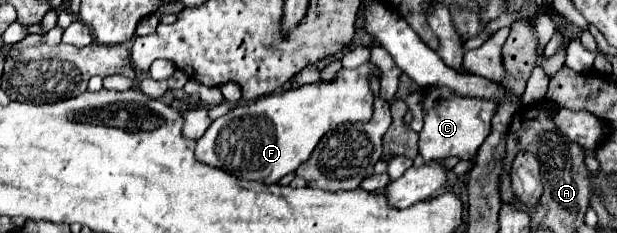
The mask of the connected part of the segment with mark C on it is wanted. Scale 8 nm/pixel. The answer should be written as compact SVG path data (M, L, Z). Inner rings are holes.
M445 85L427 87L423 91L423 131L419 135L419 153L429 163L445 157L473 159L481 143L491 133L491 117L495 113L495 101L477 97L463 97Z

